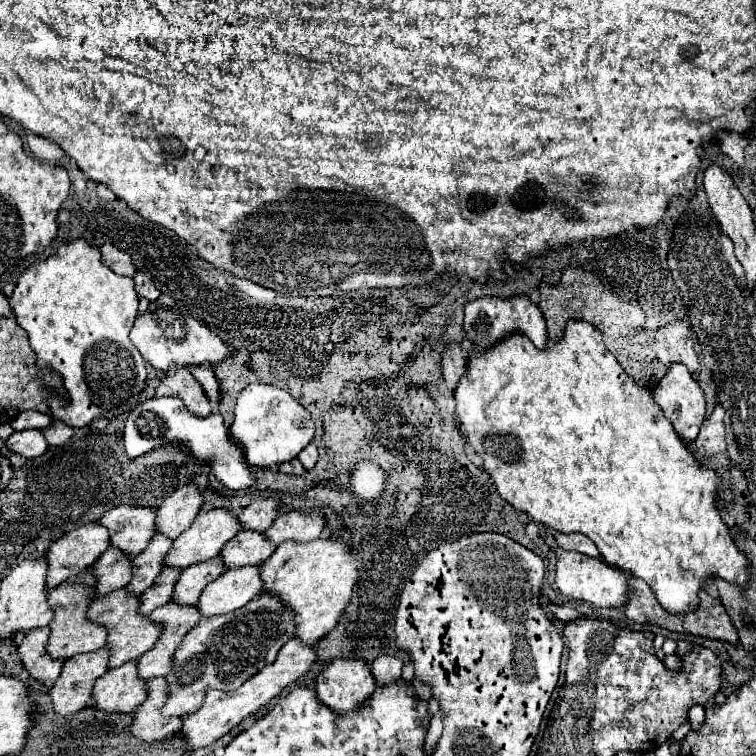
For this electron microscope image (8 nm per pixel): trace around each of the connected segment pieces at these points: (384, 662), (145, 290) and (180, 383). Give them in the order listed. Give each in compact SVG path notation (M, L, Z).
M393 655L377 657L371 665L371 673L375 677L377 687L387 687L397 679L401 679L401 667L403 667L403 661L399 657L393 657Z
M137 271L137 273L135 273L133 281L135 281L135 291L137 291L139 295L147 297L149 301L155 301L155 299L159 297L159 291L157 291L157 289L155 289L155 285L151 283L151 279L149 279L147 275L143 275L141 271Z
M183 367L173 375L161 379L155 397L177 397L185 403L185 407L197 417L207 417L211 413L211 403L203 391L203 387L191 377L191 373Z

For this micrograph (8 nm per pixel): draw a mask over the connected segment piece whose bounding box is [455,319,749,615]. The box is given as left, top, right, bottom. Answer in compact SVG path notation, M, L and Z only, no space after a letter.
M571 319L565 327L563 337L555 343L555 347L547 347L545 351L539 351L529 337L523 333L513 333L509 337L503 337L497 341L497 345L491 345L487 349L473 349L469 361L467 361L467 371L457 383L455 389L455 415L459 421L459 431L465 437L465 441L475 449L475 453L483 459L485 471L491 475L499 495L511 503L515 509L525 511L531 519L537 523L543 523L555 531L561 533L573 533L579 531L587 535L595 545L601 549L601 557L619 569L625 569L627 573L633 573L635 577L641 577L655 593L657 601L663 605L665 611L669 613L687 613L693 611L697 605L697 591L703 587L705 579L715 575L725 581L737 581L739 585L745 585L745 579L749 577L747 573L747 559L745 555L735 547L727 525L721 521L719 511L715 507L715 487L717 487L717 475L713 469L703 467L695 455L685 447L685 443L673 433L673 427L669 425L667 417L663 415L661 407L653 401L653 395L637 385L625 369L619 365L619 361L613 357L613 353L607 351L603 345L601 333L595 329L595 325L587 321L575 321Z

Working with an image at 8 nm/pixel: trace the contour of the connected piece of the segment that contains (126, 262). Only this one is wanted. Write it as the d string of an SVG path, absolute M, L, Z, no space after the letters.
M103 243L103 245L99 247L99 251L101 251L101 261L103 261L107 267L111 267L111 269L113 269L115 273L119 273L119 275L133 277L135 265L133 265L133 259L129 257L127 251L123 251L123 249L119 249L119 247L111 245L111 243Z

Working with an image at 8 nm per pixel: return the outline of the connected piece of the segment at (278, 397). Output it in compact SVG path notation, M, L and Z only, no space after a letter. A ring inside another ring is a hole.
M247 385L235 405L235 421L231 425L231 437L237 445L243 445L243 457L249 465L271 467L291 461L313 439L315 423L309 411L297 403L285 389L275 385Z

